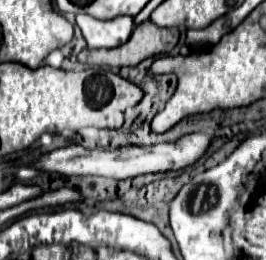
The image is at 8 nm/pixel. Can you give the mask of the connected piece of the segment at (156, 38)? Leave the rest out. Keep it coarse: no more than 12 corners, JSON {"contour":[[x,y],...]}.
{"contour":[[136,25],[116,49],[86,49],[88,65],[130,67],[170,53],[176,29]]}

